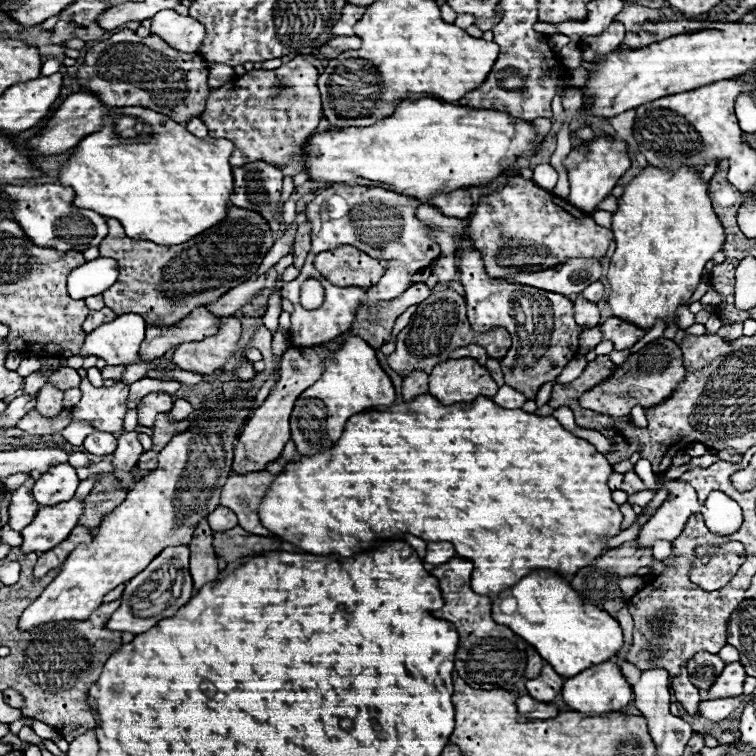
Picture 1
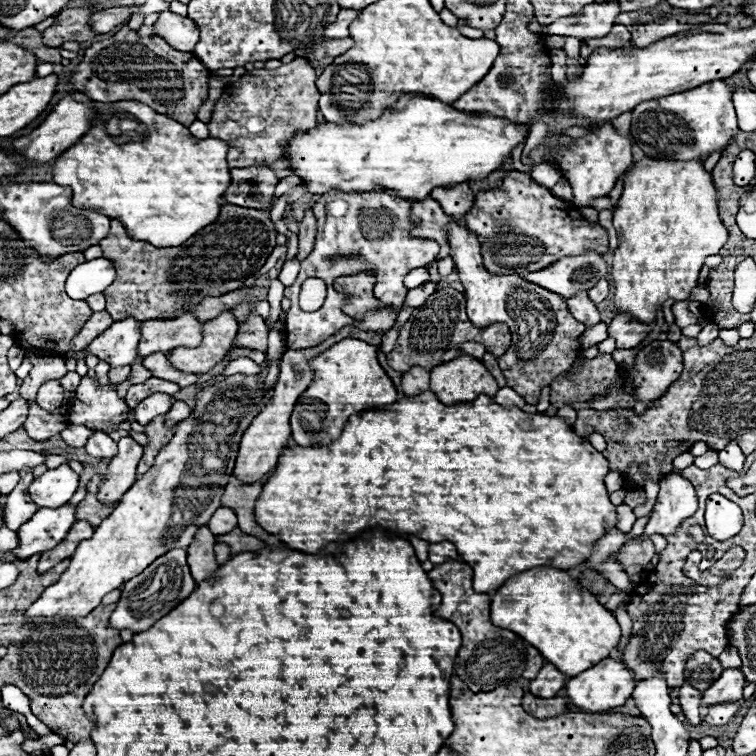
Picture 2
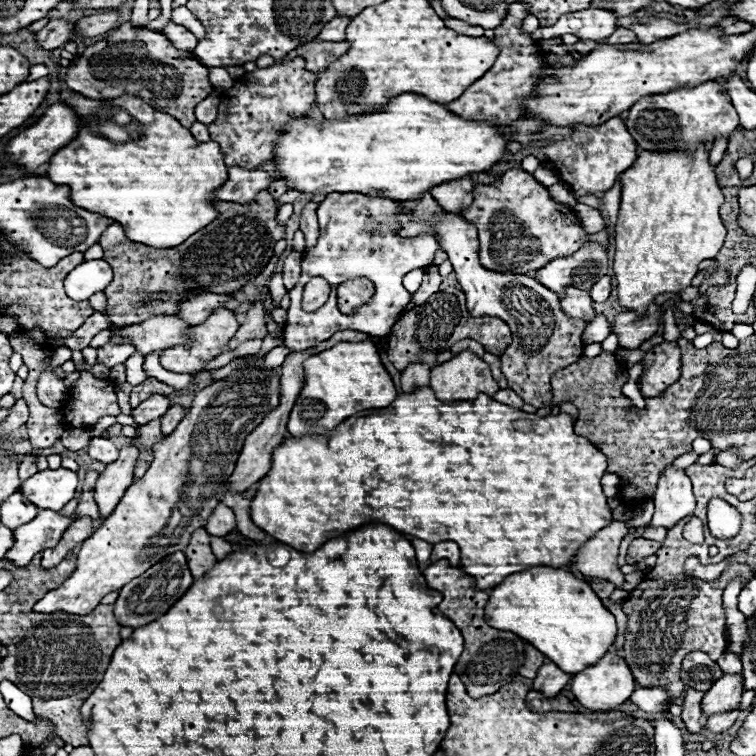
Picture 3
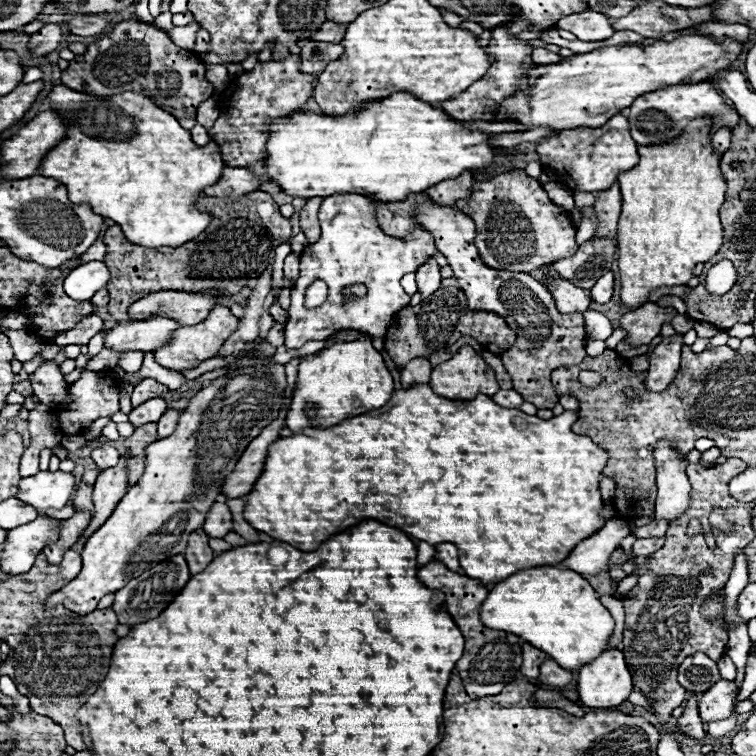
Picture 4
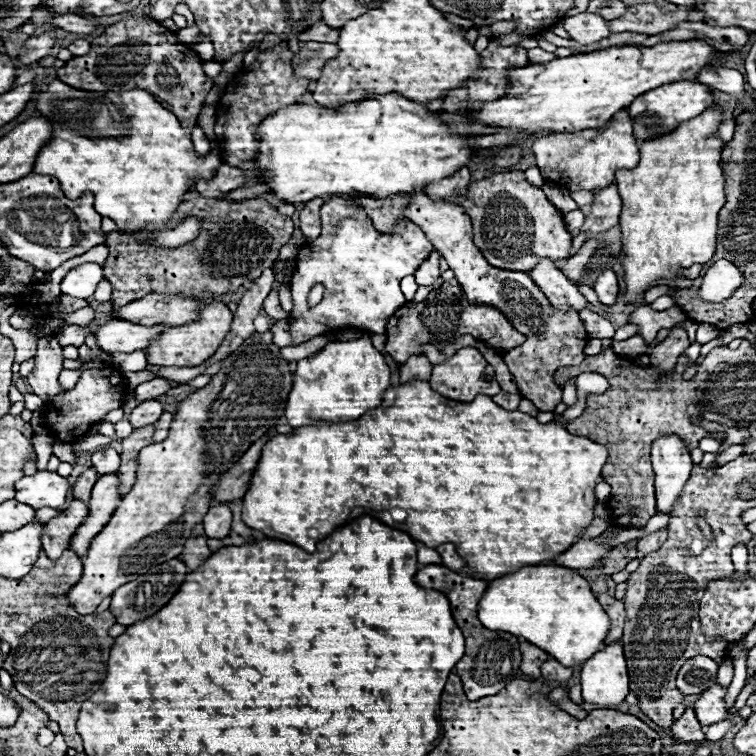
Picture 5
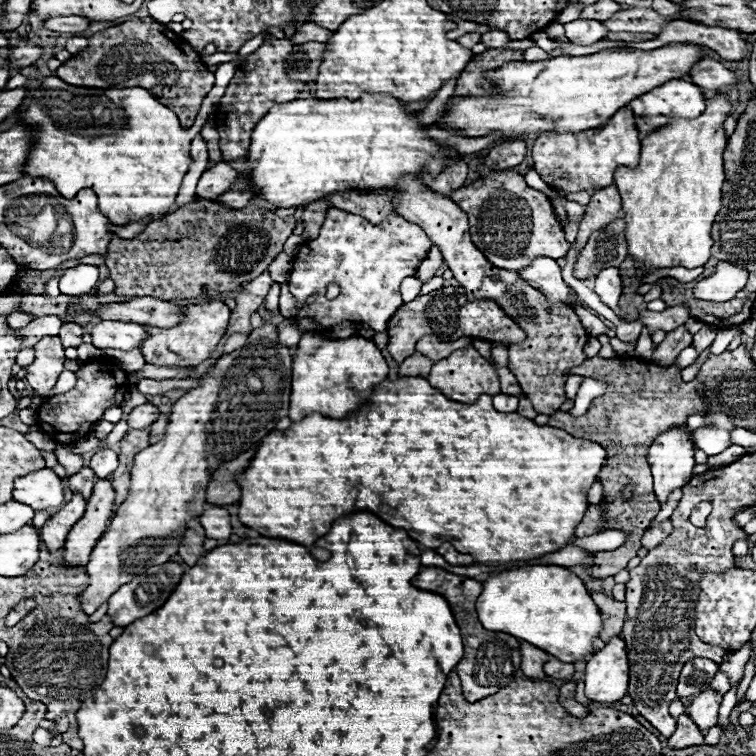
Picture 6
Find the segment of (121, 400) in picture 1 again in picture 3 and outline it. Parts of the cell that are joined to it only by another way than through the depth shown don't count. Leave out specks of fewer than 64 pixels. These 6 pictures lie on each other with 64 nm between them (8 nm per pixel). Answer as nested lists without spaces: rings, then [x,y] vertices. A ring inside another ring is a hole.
[[[80,372],[80,380],[70,388],[62,414],[70,428],[94,426],[104,416],[118,416],[116,386],[110,380],[94,378],[92,372]]]

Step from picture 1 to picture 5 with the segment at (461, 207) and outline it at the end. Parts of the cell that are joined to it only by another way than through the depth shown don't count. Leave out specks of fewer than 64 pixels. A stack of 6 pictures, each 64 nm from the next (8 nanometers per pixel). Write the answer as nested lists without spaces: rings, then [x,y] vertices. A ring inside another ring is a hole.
[[[460,168],[454,176],[444,178],[440,182],[432,182],[424,188],[424,192],[432,198],[432,200],[452,200],[454,196],[462,196],[464,192],[468,192],[468,184],[470,184],[470,170],[468,168]]]

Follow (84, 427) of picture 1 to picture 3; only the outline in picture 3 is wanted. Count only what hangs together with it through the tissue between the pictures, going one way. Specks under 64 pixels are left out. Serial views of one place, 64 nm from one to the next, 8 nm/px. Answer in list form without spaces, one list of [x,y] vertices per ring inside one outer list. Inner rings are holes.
[[[68,428],[64,434],[62,434],[62,444],[68,448],[68,450],[72,450],[72,452],[78,452],[78,450],[82,450],[82,448],[86,448],[88,446],[88,440],[90,440],[90,434],[88,434],[88,430],[80,430],[80,428]]]

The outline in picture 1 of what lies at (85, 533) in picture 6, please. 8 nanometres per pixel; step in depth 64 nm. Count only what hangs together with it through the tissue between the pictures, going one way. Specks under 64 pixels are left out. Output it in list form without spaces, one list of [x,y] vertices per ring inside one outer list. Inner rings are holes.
[[[136,430],[124,432],[124,434],[118,438],[118,448],[116,448],[116,452],[114,452],[114,474],[116,474],[116,478],[118,478],[126,488],[130,488],[130,484],[132,484],[130,472],[132,472],[132,468],[136,466],[140,454],[144,452],[144,450],[142,450],[142,444],[140,444],[140,440],[138,440],[138,434],[140,434],[140,432],[136,432]]]

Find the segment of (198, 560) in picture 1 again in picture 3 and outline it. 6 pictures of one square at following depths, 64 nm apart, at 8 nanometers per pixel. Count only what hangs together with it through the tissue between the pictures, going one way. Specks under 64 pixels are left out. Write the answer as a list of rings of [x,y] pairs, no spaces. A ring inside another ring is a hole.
[[[198,528],[192,538],[190,538],[190,544],[188,548],[184,550],[186,558],[188,558],[188,566],[190,566],[190,572],[196,580],[200,580],[218,560],[214,558],[212,554],[212,548],[210,548],[210,534],[204,530],[204,528]]]

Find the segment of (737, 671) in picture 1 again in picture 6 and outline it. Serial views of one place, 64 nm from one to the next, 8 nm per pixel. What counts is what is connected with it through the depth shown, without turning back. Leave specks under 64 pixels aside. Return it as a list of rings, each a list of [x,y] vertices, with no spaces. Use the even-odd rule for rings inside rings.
[[[708,688],[700,696],[692,700],[692,704],[686,708],[686,712],[692,716],[692,720],[698,724],[700,730],[708,730],[718,724],[718,710],[720,710],[722,694]]]

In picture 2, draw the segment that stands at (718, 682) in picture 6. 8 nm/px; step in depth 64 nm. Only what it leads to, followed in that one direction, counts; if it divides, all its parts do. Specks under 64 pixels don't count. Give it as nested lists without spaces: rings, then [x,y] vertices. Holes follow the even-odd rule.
[[[728,646],[728,648],[718,656],[718,660],[722,662],[724,668],[740,668],[740,656],[738,656],[738,650],[732,648],[732,646]]]

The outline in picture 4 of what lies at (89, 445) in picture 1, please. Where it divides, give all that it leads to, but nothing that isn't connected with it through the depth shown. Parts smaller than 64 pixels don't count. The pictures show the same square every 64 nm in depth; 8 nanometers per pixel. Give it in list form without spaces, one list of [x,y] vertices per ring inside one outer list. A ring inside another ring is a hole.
[[[98,442],[98,444],[92,448],[92,460],[94,460],[102,470],[106,470],[106,468],[110,468],[110,466],[116,466],[116,464],[118,464],[118,458],[120,458],[120,452],[118,452],[114,446],[106,444],[106,442]]]

